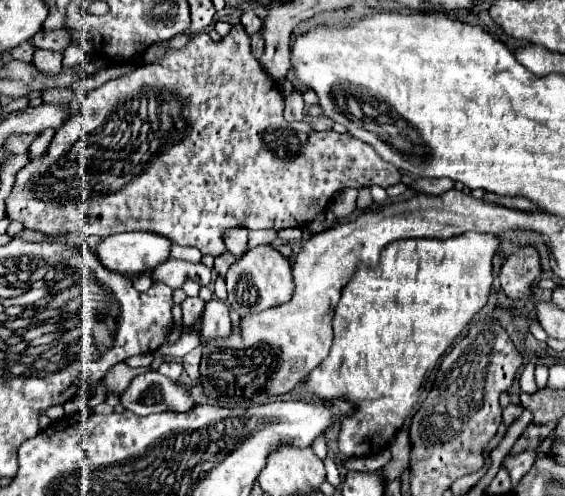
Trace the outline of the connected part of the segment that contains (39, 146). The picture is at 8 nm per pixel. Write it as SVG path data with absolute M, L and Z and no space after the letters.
M44 129L44 131L34 139L34 143L30 145L30 159L34 159L36 155L42 155L42 153L48 149L48 143L52 141L52 135L54 135L54 129Z

